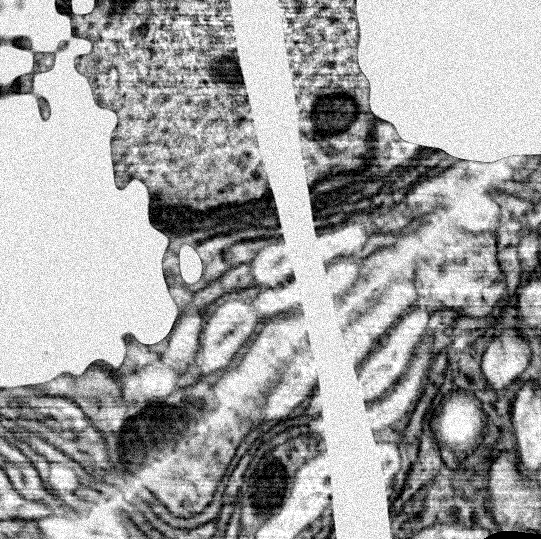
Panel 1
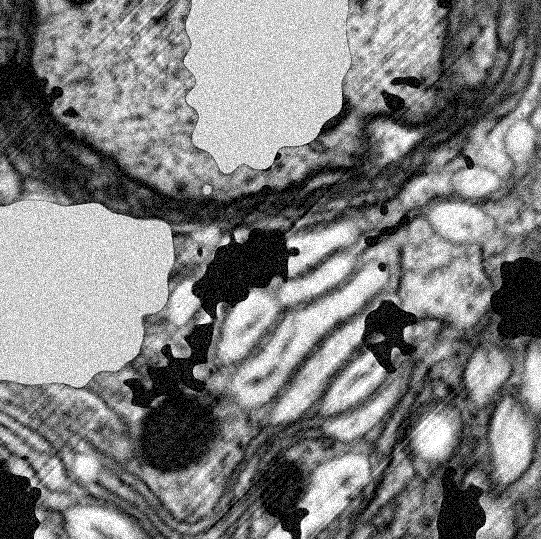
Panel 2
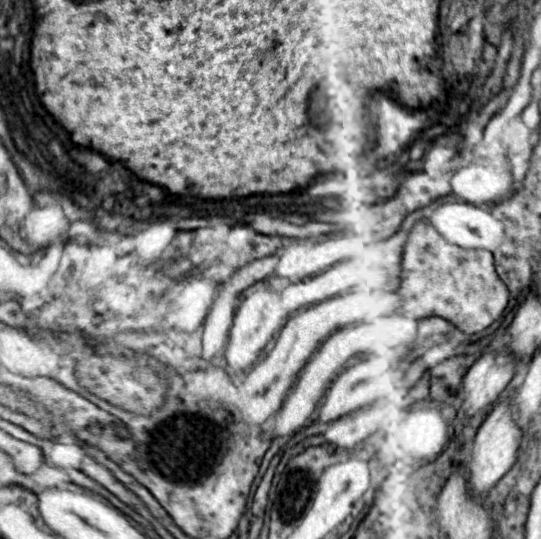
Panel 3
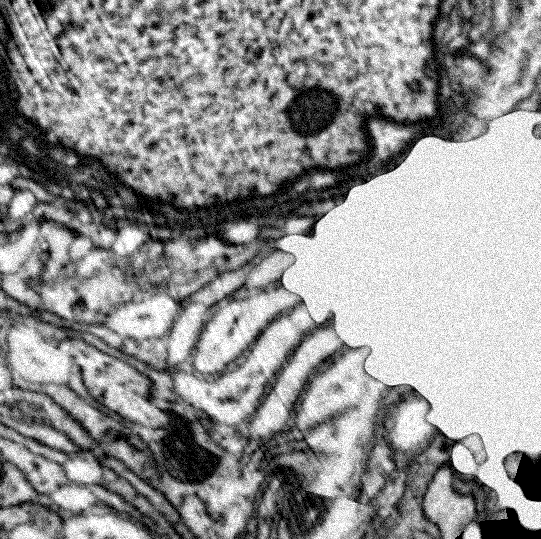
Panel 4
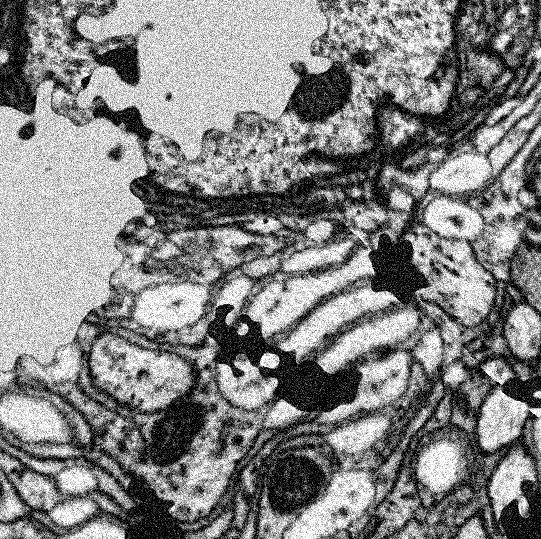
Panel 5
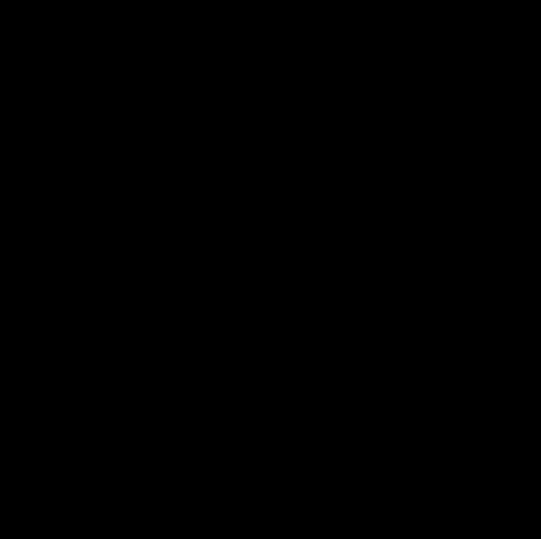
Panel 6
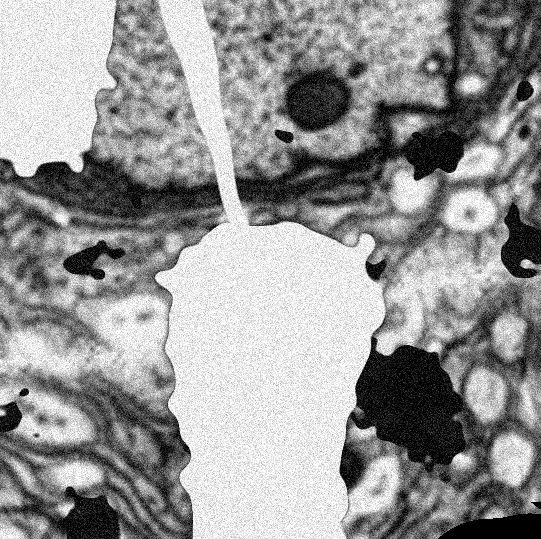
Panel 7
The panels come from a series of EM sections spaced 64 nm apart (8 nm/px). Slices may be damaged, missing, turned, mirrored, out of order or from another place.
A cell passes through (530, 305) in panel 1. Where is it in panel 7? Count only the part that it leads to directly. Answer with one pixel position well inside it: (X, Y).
(507, 334)

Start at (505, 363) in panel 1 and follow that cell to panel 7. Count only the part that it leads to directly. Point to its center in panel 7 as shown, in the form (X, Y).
(486, 390)

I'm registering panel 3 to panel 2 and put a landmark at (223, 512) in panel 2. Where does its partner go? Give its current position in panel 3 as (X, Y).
(241, 531)

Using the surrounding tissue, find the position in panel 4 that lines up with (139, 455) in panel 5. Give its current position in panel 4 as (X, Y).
(154, 465)

